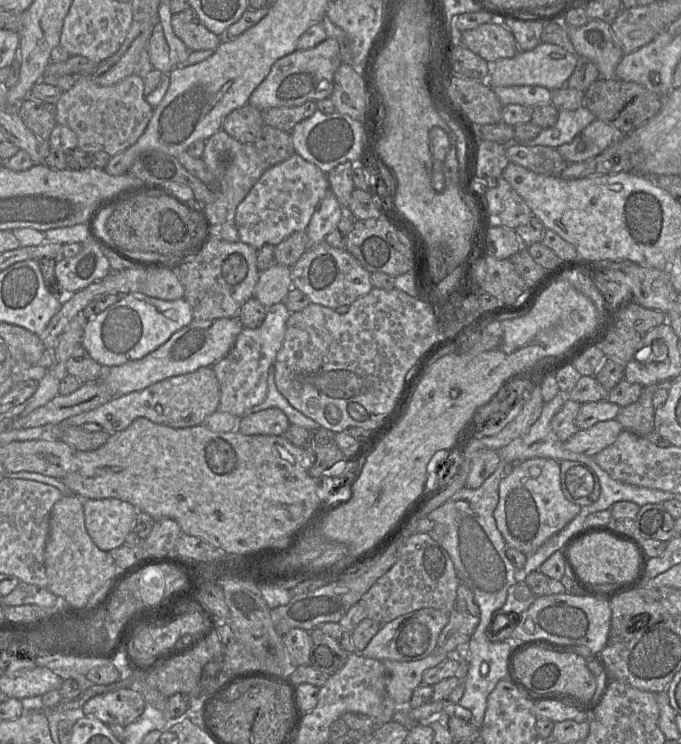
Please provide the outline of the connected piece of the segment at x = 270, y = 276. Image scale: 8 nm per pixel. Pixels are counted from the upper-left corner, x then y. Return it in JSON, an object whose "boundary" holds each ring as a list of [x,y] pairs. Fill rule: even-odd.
{"boundary":[[[273,263],[260,272],[253,297],[269,308],[283,302],[291,288],[291,267]]]}

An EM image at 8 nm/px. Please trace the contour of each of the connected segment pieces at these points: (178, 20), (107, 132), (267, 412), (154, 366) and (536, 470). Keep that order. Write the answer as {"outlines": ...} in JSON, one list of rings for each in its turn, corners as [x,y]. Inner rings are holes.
{"outlines":[[[[190,7],[172,14],[171,25],[175,35],[190,51],[216,50],[223,41],[221,36],[209,31]]],[[[89,74],[82,75],[55,104],[57,124],[70,128],[77,136],[77,148],[88,154],[105,152],[111,157],[134,145],[144,133],[154,108],[144,97],[144,78],[130,75],[120,82],[102,87]]],[[[268,408],[241,417],[238,431],[244,435],[280,436],[289,428],[287,416],[278,408]]],[[[235,316],[213,320],[192,320],[187,326],[175,332],[163,345],[139,360],[123,365],[102,366],[97,380],[106,385],[113,397],[145,389],[170,377],[194,372],[202,367],[212,367],[224,358],[232,349],[243,325]]],[[[531,458],[517,464],[499,483],[499,501],[493,516],[507,545],[528,555],[567,526],[581,507],[563,494],[559,462],[550,458]]]]}

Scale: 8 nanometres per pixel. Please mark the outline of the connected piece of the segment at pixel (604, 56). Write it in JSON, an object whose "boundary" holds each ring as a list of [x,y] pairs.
{"boundary":[[[589,19],[583,26],[566,26],[566,31],[578,56],[594,62],[602,79],[615,78],[616,67],[624,53],[609,23]]]}

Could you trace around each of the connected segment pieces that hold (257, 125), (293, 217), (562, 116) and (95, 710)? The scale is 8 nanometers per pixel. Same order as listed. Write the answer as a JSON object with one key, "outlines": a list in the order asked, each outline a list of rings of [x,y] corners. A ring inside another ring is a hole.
{"outlines":[[[[246,104],[225,117],[222,130],[242,144],[253,144],[264,125],[261,111]]],[[[298,154],[270,167],[236,207],[234,223],[239,233],[239,241],[259,249],[267,244],[276,246],[293,233],[305,231],[317,205],[326,196],[328,186],[326,173]]],[[[586,107],[576,110],[559,111],[558,120],[553,127],[541,129],[538,136],[527,142],[513,141],[511,144],[523,144],[526,146],[547,146],[557,148],[570,143],[575,136],[580,134],[596,117]]],[[[121,688],[93,696],[82,706],[82,712],[106,725],[125,727],[134,722],[144,708],[145,701],[140,693],[131,688]]]]}

